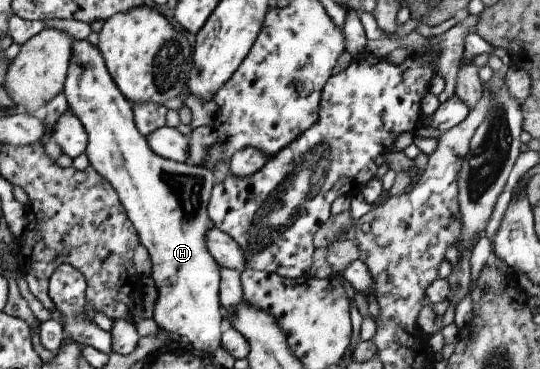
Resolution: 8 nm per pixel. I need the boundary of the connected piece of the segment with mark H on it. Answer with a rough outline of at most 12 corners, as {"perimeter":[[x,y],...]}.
{"perimeter":[[96,47],[62,93],[157,290],[151,319],[210,353],[212,171],[153,154]]}

